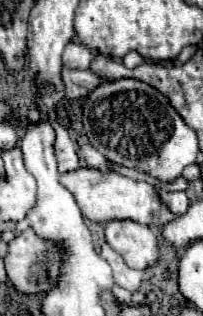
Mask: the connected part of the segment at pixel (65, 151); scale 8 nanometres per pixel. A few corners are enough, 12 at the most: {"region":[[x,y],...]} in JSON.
{"region":[[57,125],[59,173],[79,169],[77,143]]}

